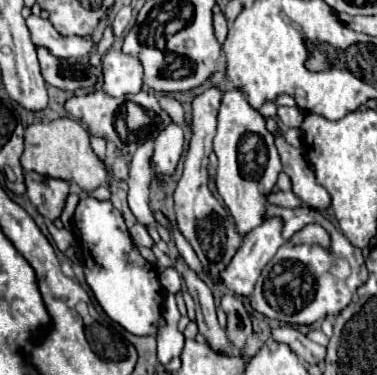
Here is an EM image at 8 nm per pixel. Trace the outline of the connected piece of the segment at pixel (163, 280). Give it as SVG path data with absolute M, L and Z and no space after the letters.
M166 268L166 270L160 274L160 284L162 284L168 292L176 294L176 292L182 288L182 278L180 278L180 274L178 274L174 268Z

